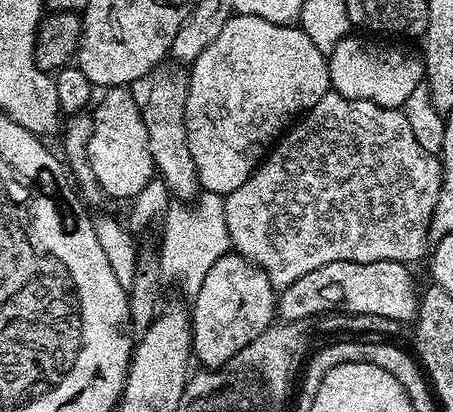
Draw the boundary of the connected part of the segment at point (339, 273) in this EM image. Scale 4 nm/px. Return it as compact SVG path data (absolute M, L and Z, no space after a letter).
M400 261L376 263L324 263L308 275L300 275L296 283L281 290L276 297L276 313L286 323L306 323L309 317L343 309L346 313L363 313L366 317L383 317L386 321L413 322L418 315L419 290L414 290L414 277Z

